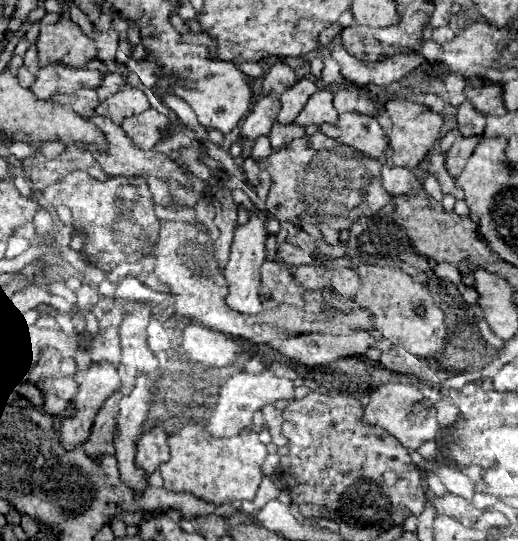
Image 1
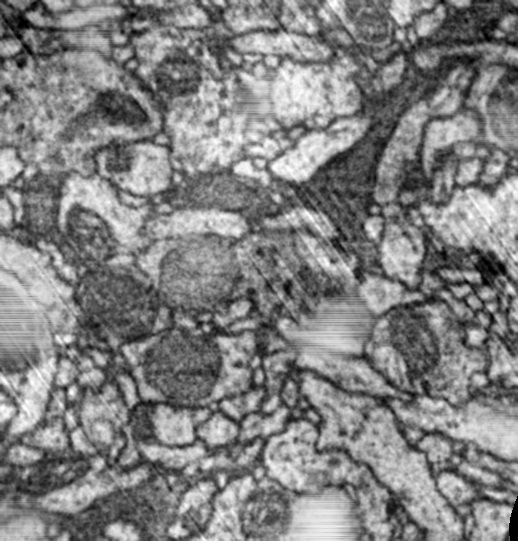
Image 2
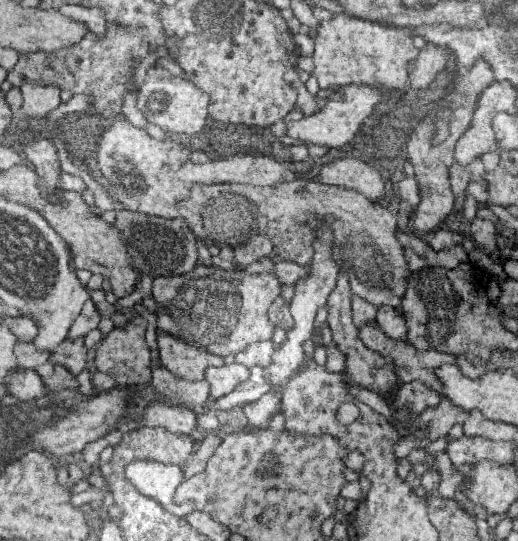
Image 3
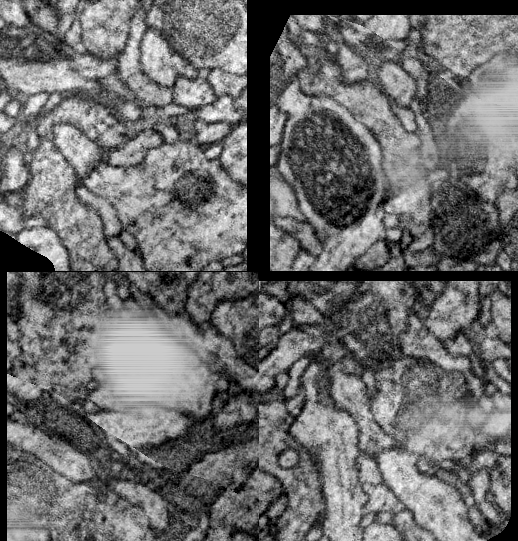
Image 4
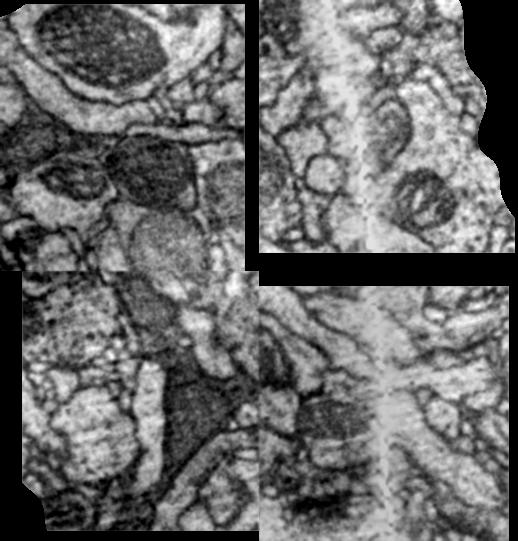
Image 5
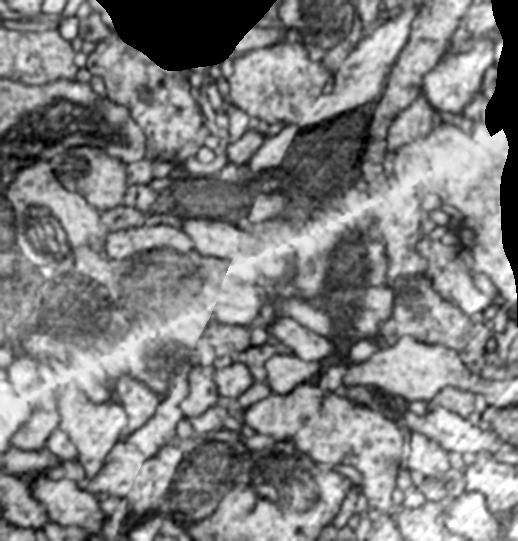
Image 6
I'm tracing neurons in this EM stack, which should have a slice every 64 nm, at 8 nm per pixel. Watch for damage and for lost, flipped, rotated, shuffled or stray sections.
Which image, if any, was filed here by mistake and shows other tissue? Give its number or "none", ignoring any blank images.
none

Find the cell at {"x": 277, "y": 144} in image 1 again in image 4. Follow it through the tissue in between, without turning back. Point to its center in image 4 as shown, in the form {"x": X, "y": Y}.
{"x": 221, "y": 81}

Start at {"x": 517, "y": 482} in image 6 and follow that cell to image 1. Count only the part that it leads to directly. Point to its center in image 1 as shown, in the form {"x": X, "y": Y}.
{"x": 62, "y": 42}

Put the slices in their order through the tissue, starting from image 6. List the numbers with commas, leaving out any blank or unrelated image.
6, 5, 2, 4, 3, 1

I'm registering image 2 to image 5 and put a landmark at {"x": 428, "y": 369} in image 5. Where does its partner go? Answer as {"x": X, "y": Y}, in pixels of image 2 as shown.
{"x": 392, "y": 456}

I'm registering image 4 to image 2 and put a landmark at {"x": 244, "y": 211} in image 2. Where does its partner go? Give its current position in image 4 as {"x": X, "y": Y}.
{"x": 90, "y": 458}

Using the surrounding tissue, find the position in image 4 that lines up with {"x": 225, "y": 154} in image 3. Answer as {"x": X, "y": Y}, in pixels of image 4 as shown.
{"x": 45, "y": 431}

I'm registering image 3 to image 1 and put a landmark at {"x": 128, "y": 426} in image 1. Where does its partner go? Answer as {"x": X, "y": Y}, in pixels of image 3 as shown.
{"x": 447, "y": 105}

